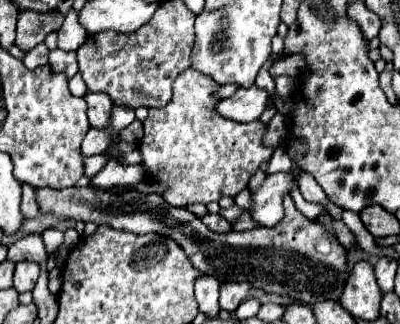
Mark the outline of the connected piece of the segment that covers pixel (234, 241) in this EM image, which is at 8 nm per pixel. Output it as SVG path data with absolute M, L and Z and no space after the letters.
M38 187L34 189L38 209L44 215L62 215L74 221L108 225L118 231L130 231L136 235L160 233L176 241L190 263L206 275L216 277L220 283L224 281L252 281L254 287L264 289L268 293L278 293L282 297L290 297L300 303L318 303L324 299L338 301L340 291L344 289L346 273L346 251L344 247L320 227L320 223L306 219L296 207L288 194L284 196L284 219L270 229L252 229L244 233L232 231L232 235L216 235L212 233L200 217L184 207L172 207L164 203L164 199L156 193L110 193L104 189L88 187L68 187L68 189L50 189Z

